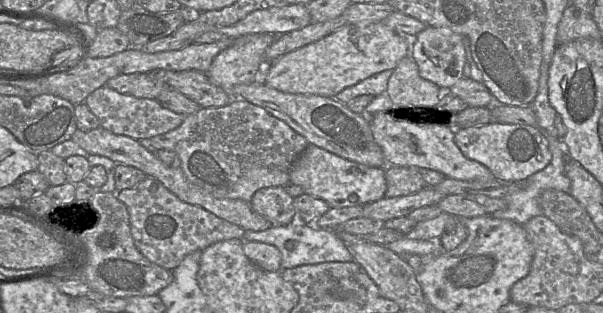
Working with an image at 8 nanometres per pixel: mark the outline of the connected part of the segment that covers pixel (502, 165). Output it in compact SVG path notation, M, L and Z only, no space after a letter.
M489 124L455 129L454 141L465 157L486 166L501 181L522 182L551 161L548 138L537 125Z

